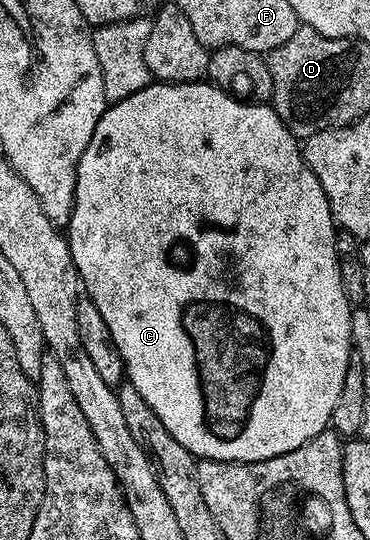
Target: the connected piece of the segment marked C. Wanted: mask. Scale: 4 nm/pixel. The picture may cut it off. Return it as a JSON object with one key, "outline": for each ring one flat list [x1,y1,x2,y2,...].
{"outline":[[207,80,198,82,161,82,152,81,150,85,141,88,141,92,133,92,133,96,125,96,125,100,112,102,107,111,97,120,97,128,93,128,93,136,81,152,81,160,77,164,77,184,75,185,75,199,73,200,73,212,65,227,65,237,73,264,79,273,79,280,86,297,97,304,97,312,101,312,105,324,109,324,109,332,113,336,113,344,123,361,126,381,157,412,161,424,173,432,173,440,181,444,190,454,199,460,212,462,256,462,257,460,269,460,273,456,281,456,285,452,293,452,293,448,301,448,313,436,317,436,322,430,328,429,333,407,337,404,337,396,341,396,341,384,345,384,345,368,349,364,349,356,353,353,351,345,351,311,353,305,346,298,345,288,341,282,341,268,338,266,337,248,335,239,337,235,337,223,331,214,331,205,325,196,325,188,321,188,321,180,309,168,309,164,303,159,300,139,289,132,289,128,281,120,277,111,267,104,245,102,226,94,219,86]]}

